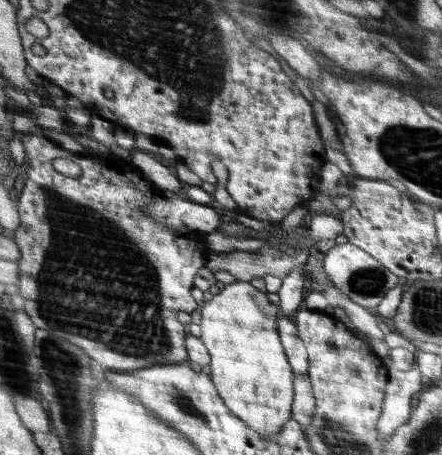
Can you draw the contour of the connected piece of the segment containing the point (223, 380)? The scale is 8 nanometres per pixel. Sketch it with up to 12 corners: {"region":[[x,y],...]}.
{"region":[[236,280],[199,338],[225,406],[259,434],[291,418],[275,305]]}

